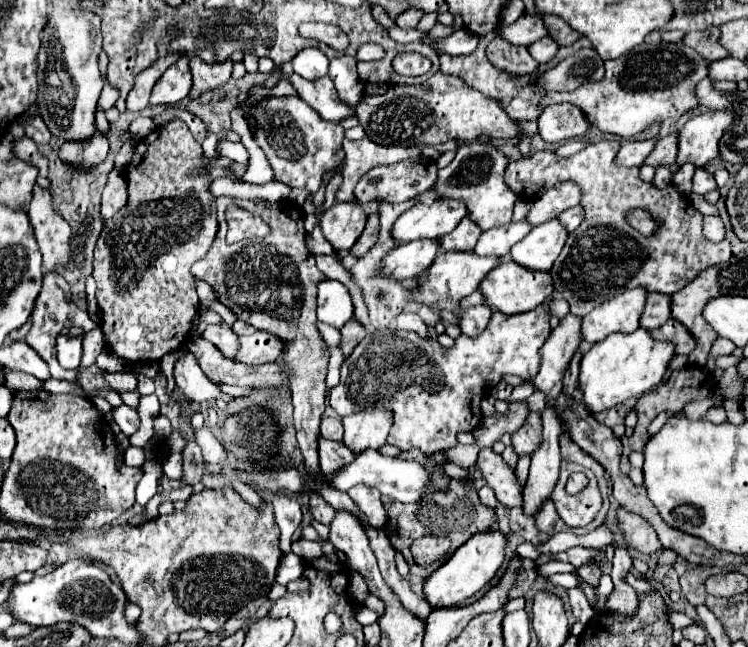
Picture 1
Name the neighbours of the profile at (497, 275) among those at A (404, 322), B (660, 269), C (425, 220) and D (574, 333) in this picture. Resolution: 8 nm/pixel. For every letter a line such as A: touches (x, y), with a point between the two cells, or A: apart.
A: apart
B: touches (552, 282)
C: apart
D: apart

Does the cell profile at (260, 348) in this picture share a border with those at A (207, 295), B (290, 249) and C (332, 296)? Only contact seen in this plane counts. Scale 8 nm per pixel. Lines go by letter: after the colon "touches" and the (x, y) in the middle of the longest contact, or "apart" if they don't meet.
A: apart
B: touches (277, 340)
C: apart

